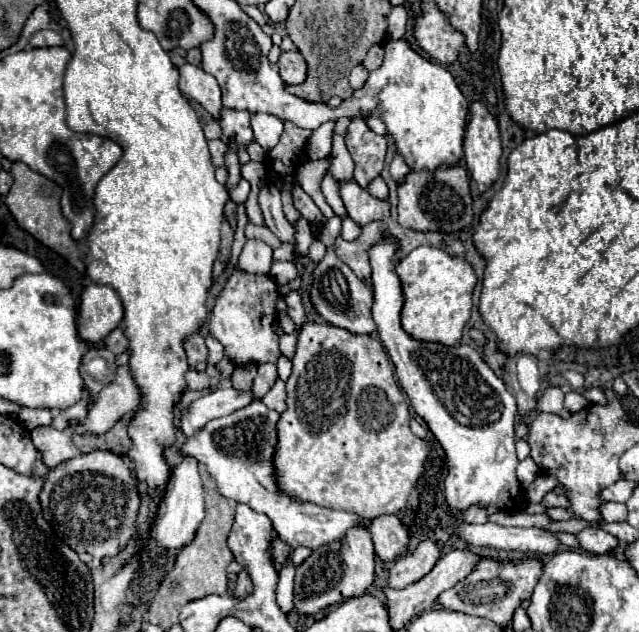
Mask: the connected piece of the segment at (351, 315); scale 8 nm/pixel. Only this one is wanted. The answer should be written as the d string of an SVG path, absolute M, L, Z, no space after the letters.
M334 216L332 220L326 222L326 226L320 232L320 240L324 240L328 250L326 250L326 256L316 264L316 268L312 272L312 284L310 284L308 296L310 296L314 312L322 320L326 320L328 324L344 328L352 334L370 336L378 330L374 320L372 320L372 312L370 312L370 308L372 308L372 290L362 280L358 280L356 274L332 250L332 244L340 234L340 224L342 224L342 220L338 216Z

